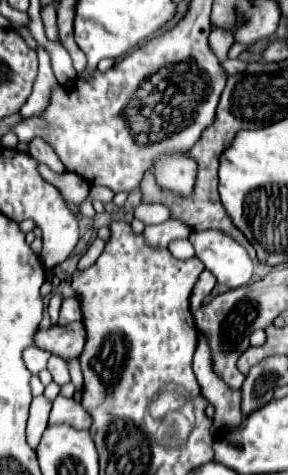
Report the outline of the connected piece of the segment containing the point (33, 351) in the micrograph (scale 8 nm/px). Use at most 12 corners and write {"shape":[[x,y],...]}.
{"shape":[[28,346],[22,358],[32,374],[46,368],[50,352]]}

